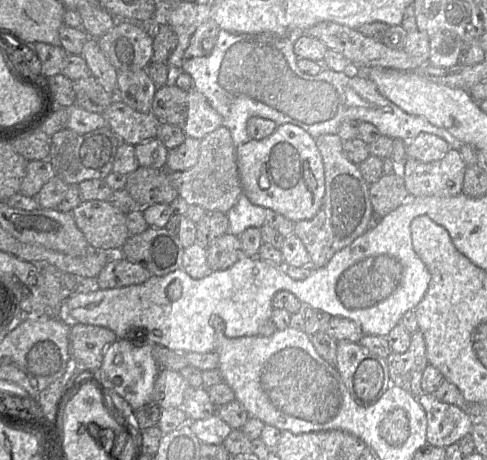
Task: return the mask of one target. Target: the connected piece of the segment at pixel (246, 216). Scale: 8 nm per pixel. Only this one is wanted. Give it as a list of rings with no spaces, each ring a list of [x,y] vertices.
[[[242,194],[237,203],[226,213],[229,220],[228,233],[239,236],[247,228],[260,228],[265,224],[266,208],[252,204]]]

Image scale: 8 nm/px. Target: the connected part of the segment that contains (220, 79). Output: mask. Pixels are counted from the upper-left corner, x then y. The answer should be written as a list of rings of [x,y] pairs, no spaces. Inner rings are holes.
[[[223,29],[218,31],[211,52],[204,56],[185,60],[181,70],[189,74],[195,90],[208,100],[212,108],[223,118],[224,127],[230,131],[235,146],[246,143],[250,137],[247,133],[247,121],[252,117],[272,120],[275,124],[293,124],[305,130],[314,139],[324,134],[337,134],[338,128],[345,120],[372,123],[381,135],[401,138],[409,141],[421,132],[431,133],[444,139],[451,149],[460,150],[463,144],[447,130],[431,124],[422,116],[412,115],[384,97],[377,86],[363,73],[348,77],[345,73],[335,72],[323,67],[316,75],[303,73],[297,67],[294,53],[295,36],[278,37],[267,33],[232,34]]]

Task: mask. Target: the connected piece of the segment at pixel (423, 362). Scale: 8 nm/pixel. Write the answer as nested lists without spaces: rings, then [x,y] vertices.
[[[420,330],[411,334],[410,346],[404,353],[393,352],[386,358],[391,385],[396,385],[415,397],[423,393],[421,379],[428,365],[426,343]]]

